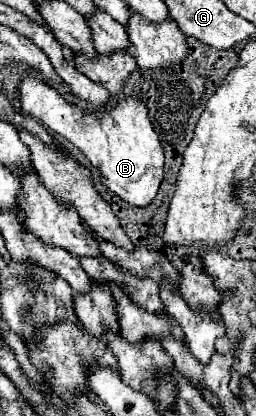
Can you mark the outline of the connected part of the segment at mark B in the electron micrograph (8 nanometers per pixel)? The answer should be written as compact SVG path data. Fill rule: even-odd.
M24 78L20 84L20 94L22 112L74 144L100 172L102 184L112 194L132 206L148 206L156 198L164 176L164 150L148 118L148 110L140 100L128 98L114 110L90 114L84 108L68 104L52 86L36 78Z

